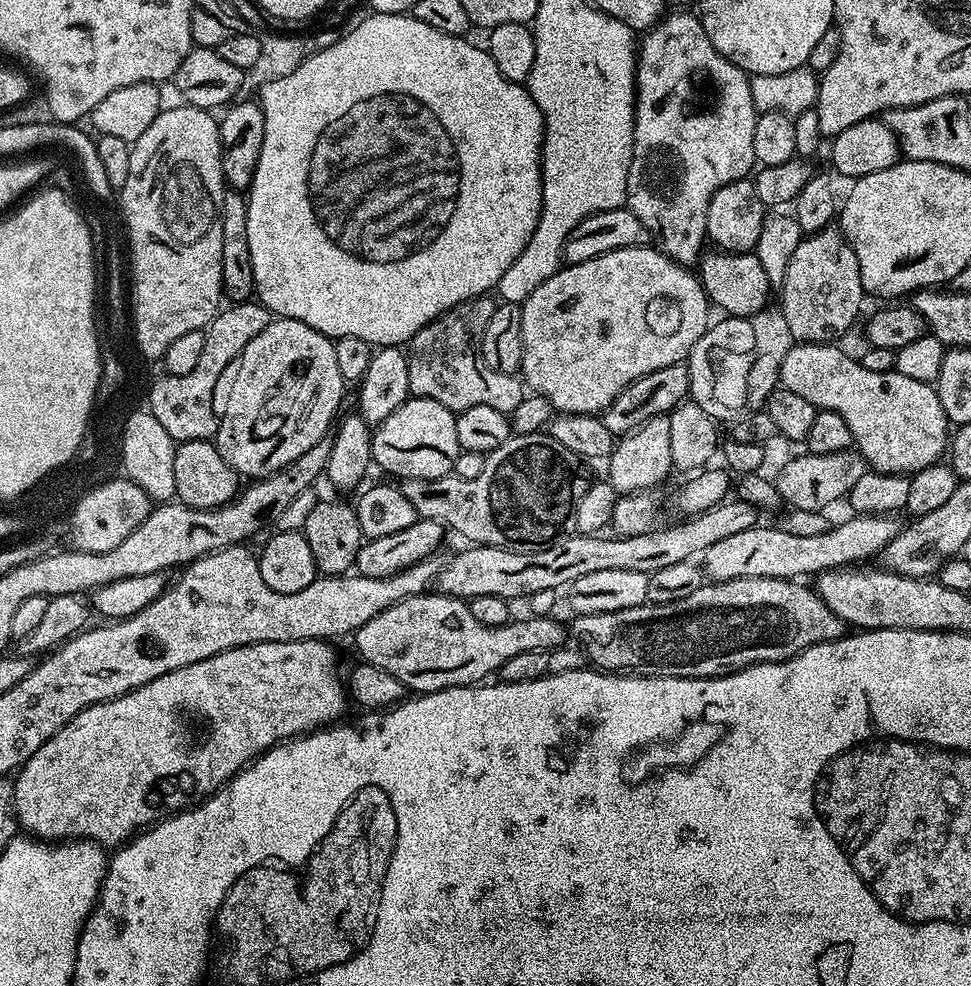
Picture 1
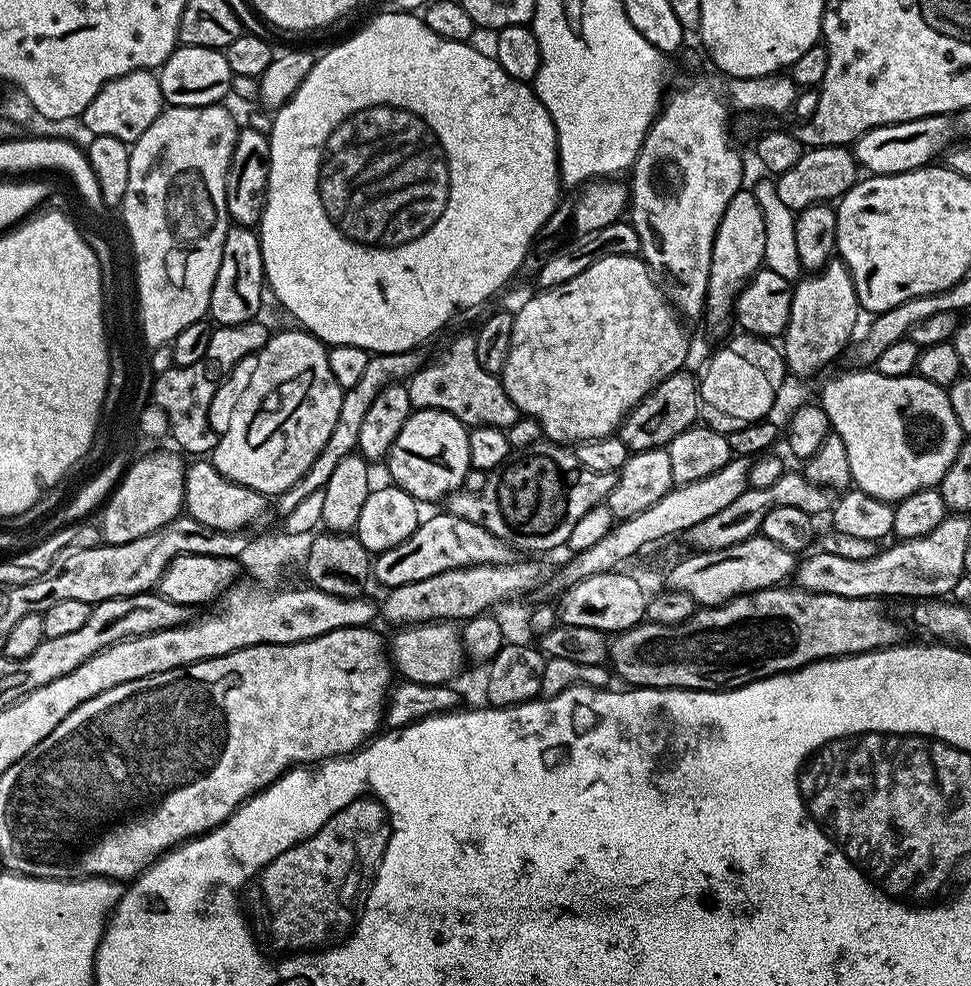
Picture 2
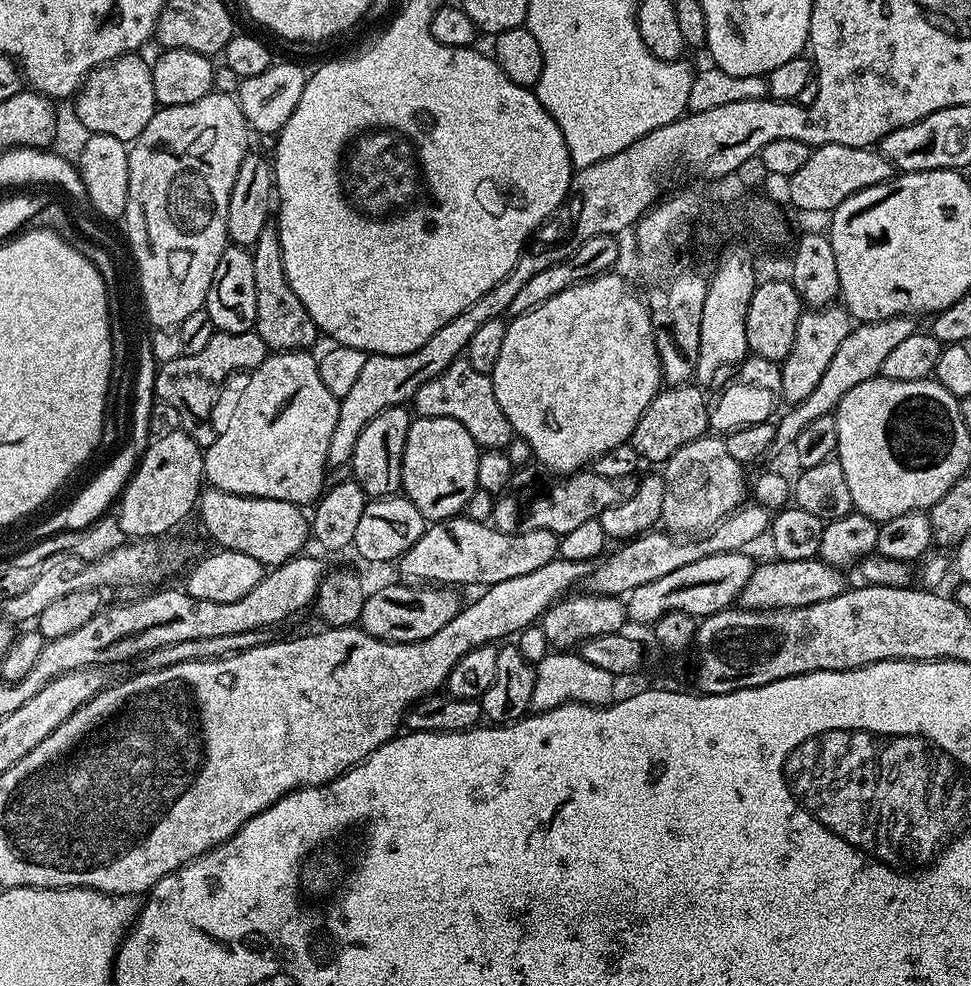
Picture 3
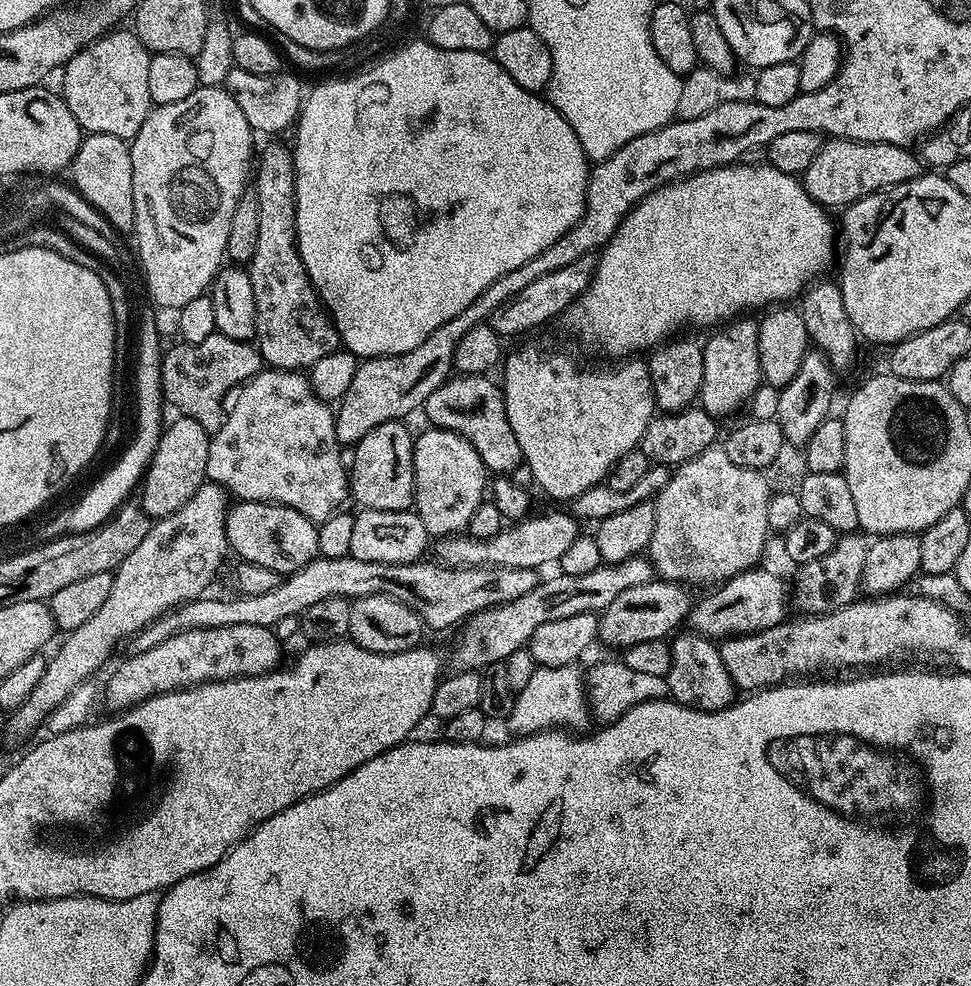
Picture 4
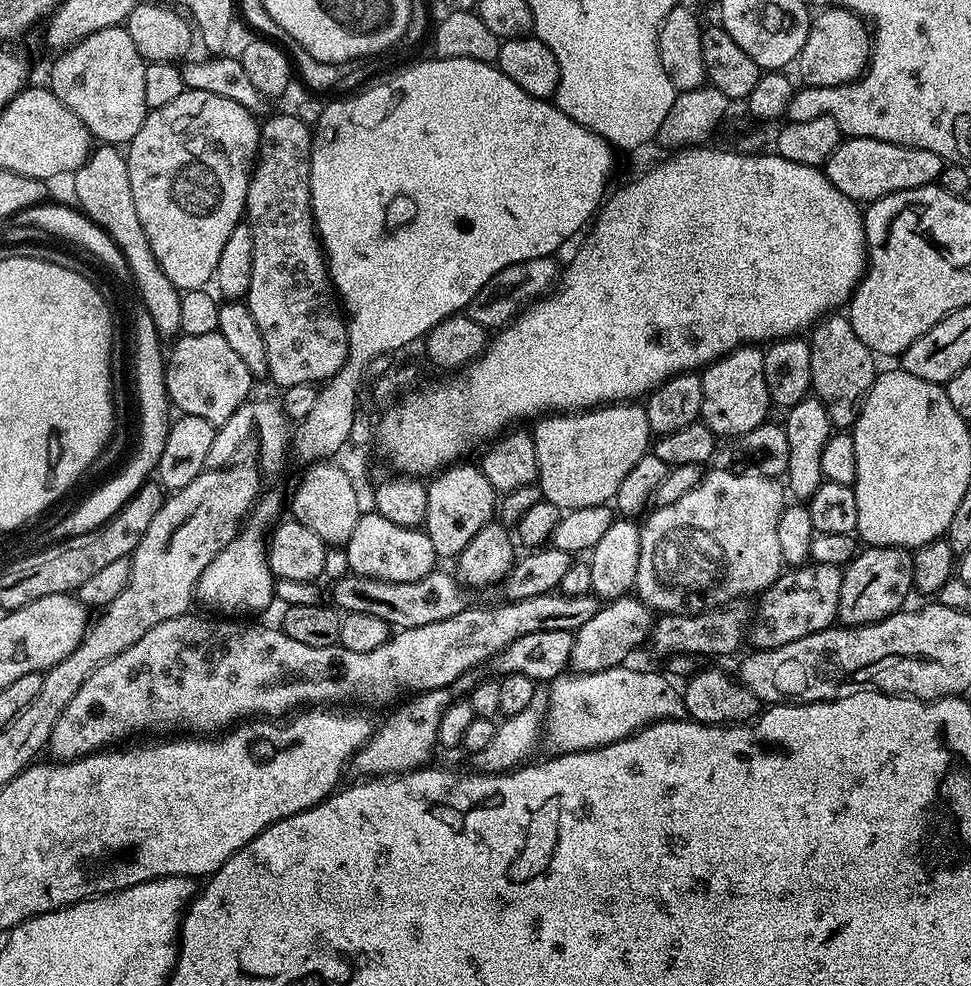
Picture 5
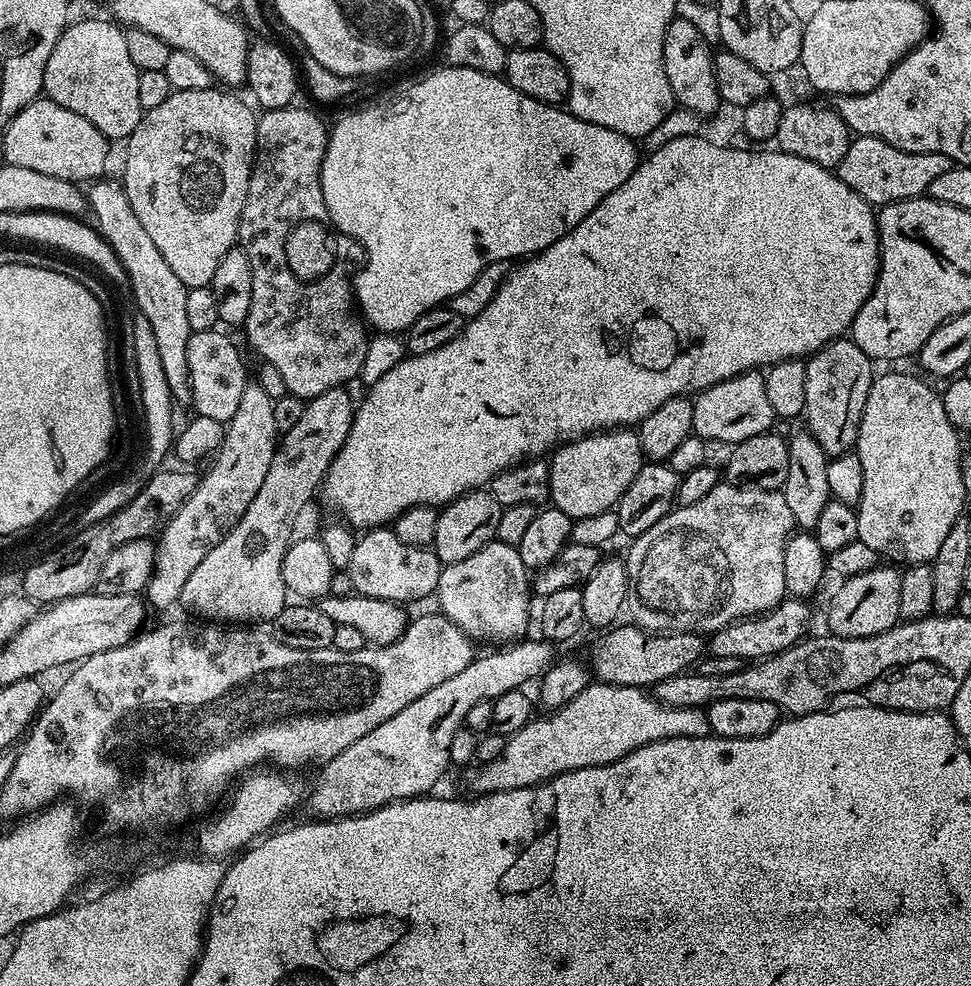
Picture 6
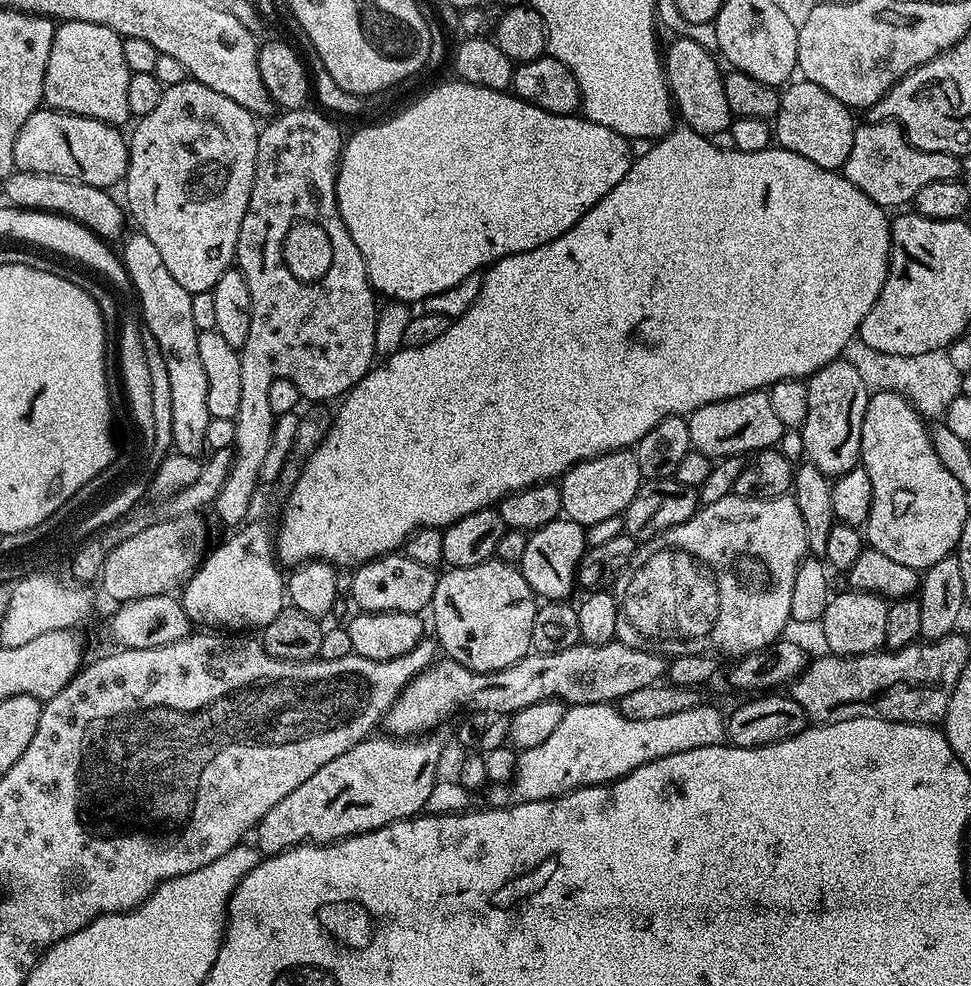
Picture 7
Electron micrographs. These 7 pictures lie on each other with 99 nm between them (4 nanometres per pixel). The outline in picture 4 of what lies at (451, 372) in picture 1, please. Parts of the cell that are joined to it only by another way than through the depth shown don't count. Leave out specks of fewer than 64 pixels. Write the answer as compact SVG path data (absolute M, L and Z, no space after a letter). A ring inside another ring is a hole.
M453 375L445 380L442 386L438 386L438 390L434 390L434 394L430 394L430 398L426 398L422 415L428 419L427 423L431 427L445 428L458 433L462 438L466 438L466 442L470 442L470 446L474 446L474 450L478 450L478 458L482 458L485 469L489 473L510 474L515 468L521 467L524 458L522 446L518 446L518 438L514 438L514 430L510 430L510 418L506 418L506 406L501 385L497 381L495 384L494 381L488 379L492 378L487 375Z

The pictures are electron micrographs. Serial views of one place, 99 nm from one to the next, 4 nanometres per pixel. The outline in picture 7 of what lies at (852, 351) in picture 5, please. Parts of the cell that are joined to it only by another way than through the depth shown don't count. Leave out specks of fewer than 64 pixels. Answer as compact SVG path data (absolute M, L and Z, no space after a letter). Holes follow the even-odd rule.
M846 358L822 366L806 380L810 410L806 410L806 422L798 429L800 444L804 447L807 463L814 465L822 474L835 478L846 474L860 464L862 442L862 418L870 389L862 382L862 374Z

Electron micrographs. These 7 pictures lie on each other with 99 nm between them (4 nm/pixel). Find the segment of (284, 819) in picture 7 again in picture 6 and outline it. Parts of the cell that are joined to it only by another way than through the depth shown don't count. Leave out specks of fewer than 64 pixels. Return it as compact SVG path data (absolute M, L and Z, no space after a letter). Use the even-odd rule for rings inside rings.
M543 638L517 639L503 645L501 652L488 652L485 656L477 655L462 670L462 674L454 674L454 678L446 678L446 682L434 686L434 690L426 690L422 698L414 698L406 710L398 710L394 718L382 722L382 726L374 726L366 738L358 738L354 746L346 746L342 754L323 761L319 769L320 777L312 788L312 793L307 793L306 804L312 811L311 815L326 820L337 820L340 816L357 816L359 812L373 812L381 808L383 804L393 804L396 800L415 800L417 796L427 796L433 791L432 788L444 776L444 771L450 768L448 751L450 742L456 731L465 727L464 719L470 714L470 706L478 702L494 701L507 691L523 689L526 684L539 681L544 673L552 667L554 655L553 645Z

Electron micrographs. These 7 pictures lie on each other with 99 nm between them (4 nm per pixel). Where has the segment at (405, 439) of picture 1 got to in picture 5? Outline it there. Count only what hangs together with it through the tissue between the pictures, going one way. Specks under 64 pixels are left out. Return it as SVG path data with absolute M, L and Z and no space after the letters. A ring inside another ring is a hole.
M457 462L437 471L426 484L426 518L422 528L428 533L437 557L440 558L458 557L470 540L478 534L478 530L482 530L497 515L495 512L498 494L490 486L490 482L486 482L479 467L475 463L468 463Z

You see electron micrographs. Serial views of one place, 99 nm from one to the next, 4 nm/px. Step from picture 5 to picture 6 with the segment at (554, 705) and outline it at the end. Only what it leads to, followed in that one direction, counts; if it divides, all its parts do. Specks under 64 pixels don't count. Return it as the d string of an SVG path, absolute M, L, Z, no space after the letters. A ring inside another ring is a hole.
M592 682L582 690L582 694L578 694L578 698L566 702L566 706L549 711L541 720L529 720L528 724L506 739L502 756L494 758L493 761L477 763L465 771L464 784L472 794L535 788L537 784L552 780L563 772L614 762L650 742L669 740L672 736L706 735L709 735L708 713L704 708L671 708L658 702L655 695L642 688Z

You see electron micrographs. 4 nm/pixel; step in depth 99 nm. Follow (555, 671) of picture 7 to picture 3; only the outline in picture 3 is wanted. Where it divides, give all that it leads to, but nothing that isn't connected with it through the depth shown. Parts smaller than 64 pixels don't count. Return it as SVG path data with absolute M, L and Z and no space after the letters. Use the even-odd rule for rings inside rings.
M772 558L769 564L753 567L750 582L740 591L741 608L801 608L826 602L846 590L845 573L825 560L781 560Z

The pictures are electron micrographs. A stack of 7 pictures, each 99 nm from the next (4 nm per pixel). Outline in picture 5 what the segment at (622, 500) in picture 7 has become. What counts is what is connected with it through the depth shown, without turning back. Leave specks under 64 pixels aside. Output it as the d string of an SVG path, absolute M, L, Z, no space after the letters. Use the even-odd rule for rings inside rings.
M617 402L567 414L548 414L537 419L530 431L534 454L538 458L539 495L561 510L615 501L618 486L622 486L626 474L630 474L638 458L649 455L650 441L653 439L643 403L640 402Z

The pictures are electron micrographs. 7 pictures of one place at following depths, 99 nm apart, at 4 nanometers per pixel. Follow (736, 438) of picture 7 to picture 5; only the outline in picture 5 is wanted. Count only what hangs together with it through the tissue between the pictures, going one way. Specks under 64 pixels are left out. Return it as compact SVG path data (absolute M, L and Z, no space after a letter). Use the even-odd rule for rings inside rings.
M745 346L735 348L730 354L720 357L713 364L699 373L702 382L702 410L700 420L717 438L732 436L739 438L746 430L754 430L754 426L765 423L769 419L770 401L766 390L766 374L764 373L764 354L759 347Z

